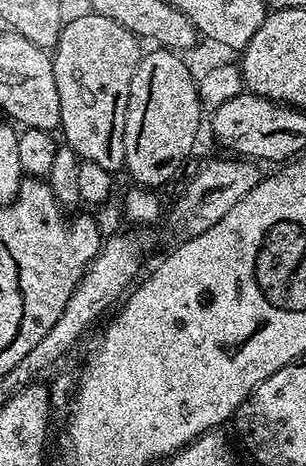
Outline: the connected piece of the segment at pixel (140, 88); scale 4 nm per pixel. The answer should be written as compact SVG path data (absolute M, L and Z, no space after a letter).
M163 47L153 48L153 53L145 52L141 56L138 67L134 71L134 75L130 79L130 99L128 100L128 110L126 111L126 131L124 132L124 169L133 177L137 186L150 189L153 191L159 190L159 185L164 185L180 168L184 165L184 160L192 153L192 148L196 145L196 132L200 129L200 113L202 114L202 106L200 103L200 90L198 88L197 78L192 78L192 73L188 70L188 65L183 61L179 52L165 49Z

